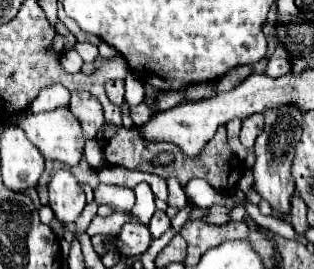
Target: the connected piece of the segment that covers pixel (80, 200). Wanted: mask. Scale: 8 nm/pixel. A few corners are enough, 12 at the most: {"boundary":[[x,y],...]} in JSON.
{"boundary":[[69,170],[49,182],[49,206],[63,224],[75,222],[85,194]]}

